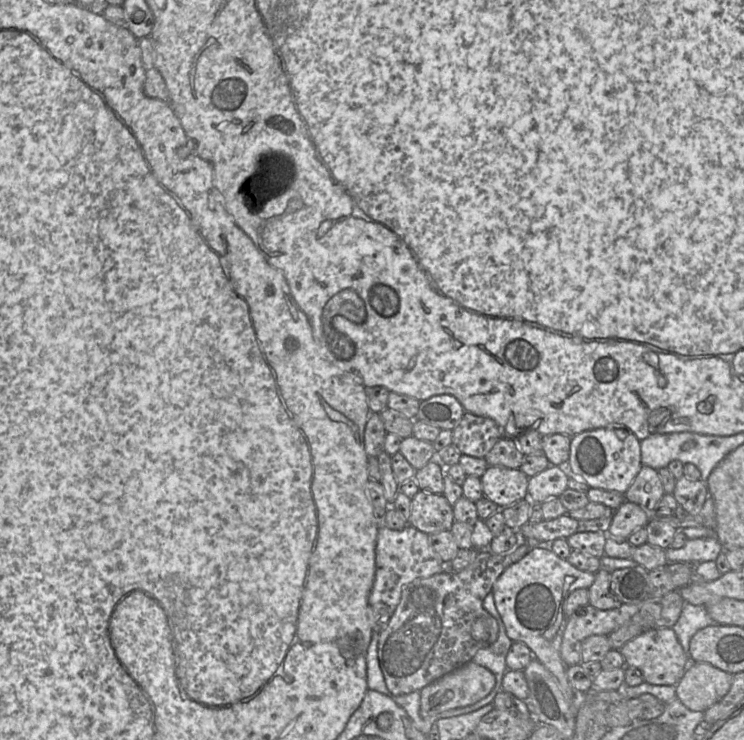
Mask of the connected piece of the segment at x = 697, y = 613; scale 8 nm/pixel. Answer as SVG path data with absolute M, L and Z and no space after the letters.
M685 602L679 619L673 625L672 629L683 647L684 652L689 658L689 643L693 635L707 626L717 626L708 614L706 607L702 605L692 605Z

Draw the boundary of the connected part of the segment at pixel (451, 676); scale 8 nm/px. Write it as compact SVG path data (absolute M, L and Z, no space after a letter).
M469 661L420 690L420 715L429 717L473 705L485 698L495 684L496 677L488 668Z

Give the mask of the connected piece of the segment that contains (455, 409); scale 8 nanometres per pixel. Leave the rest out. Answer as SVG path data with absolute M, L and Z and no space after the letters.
M437 395L420 402L417 420L435 426L439 430L454 429L465 410L451 395Z

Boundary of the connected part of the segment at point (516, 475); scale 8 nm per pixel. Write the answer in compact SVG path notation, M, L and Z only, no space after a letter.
M488 466L480 480L483 497L491 500L499 508L528 497L529 477L519 468Z

